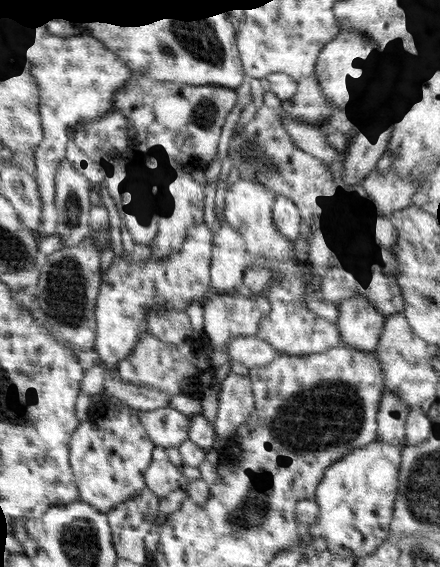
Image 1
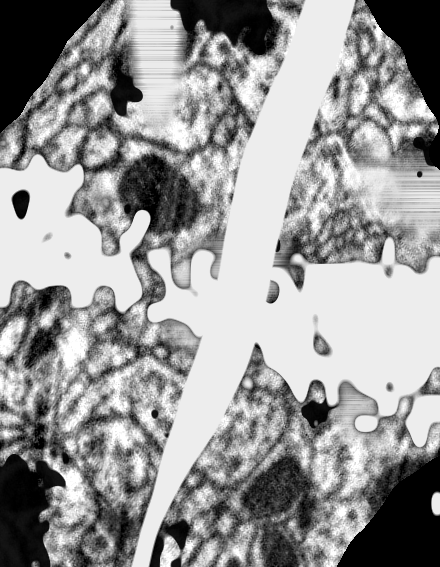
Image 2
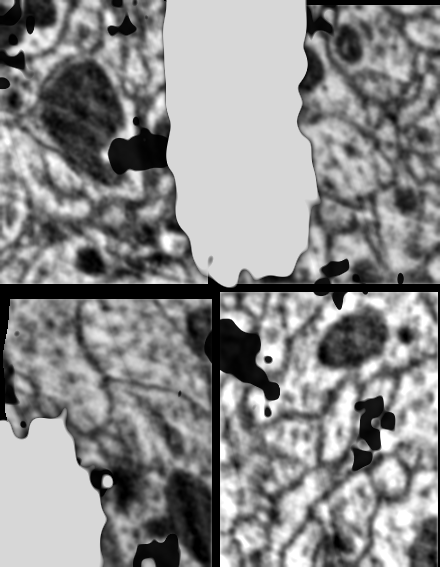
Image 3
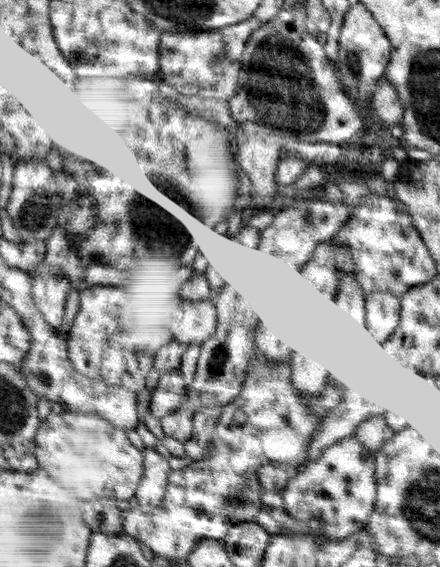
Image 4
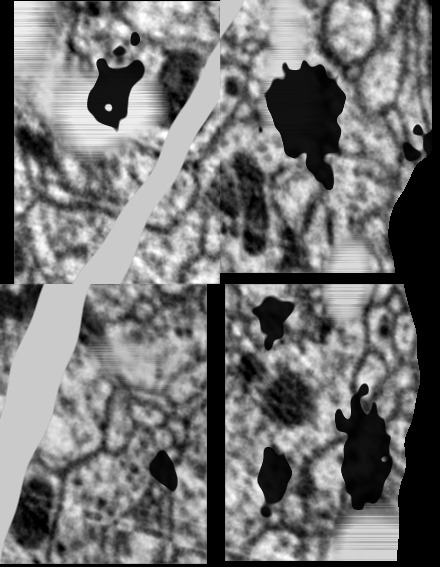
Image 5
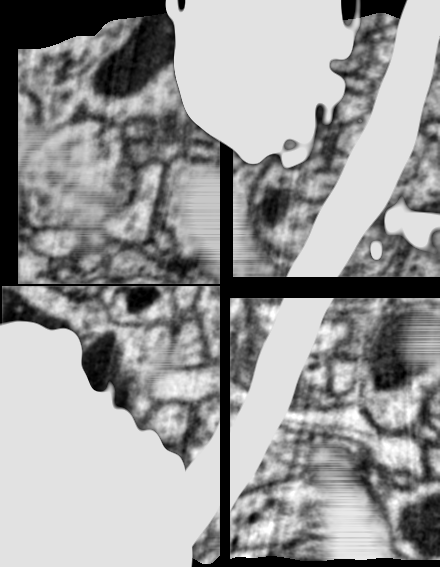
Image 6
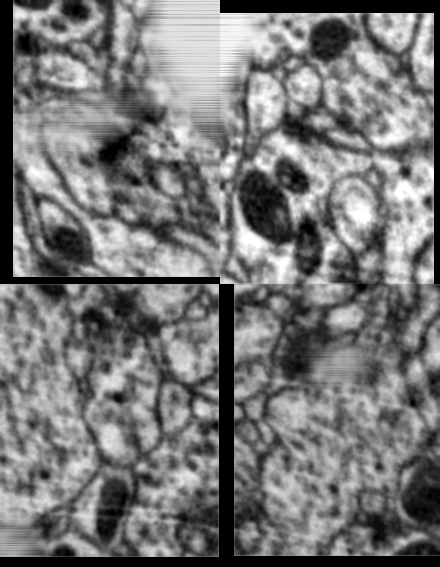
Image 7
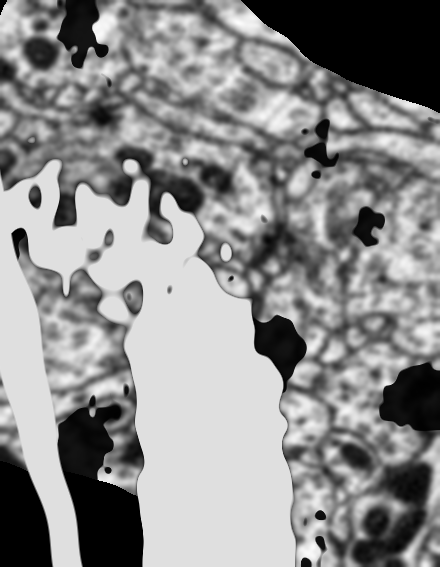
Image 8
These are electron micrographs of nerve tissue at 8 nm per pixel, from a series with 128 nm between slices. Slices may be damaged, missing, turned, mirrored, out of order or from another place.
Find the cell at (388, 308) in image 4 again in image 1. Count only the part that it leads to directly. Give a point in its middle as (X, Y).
(359, 326)

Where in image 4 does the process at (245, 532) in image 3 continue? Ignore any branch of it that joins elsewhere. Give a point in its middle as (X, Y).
(247, 545)

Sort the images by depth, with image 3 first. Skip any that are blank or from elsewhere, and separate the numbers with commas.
3, 4, 6, 1, 2, 5, 7, 8

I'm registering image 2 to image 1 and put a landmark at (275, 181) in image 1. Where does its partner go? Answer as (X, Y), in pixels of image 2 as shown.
(3, 378)

